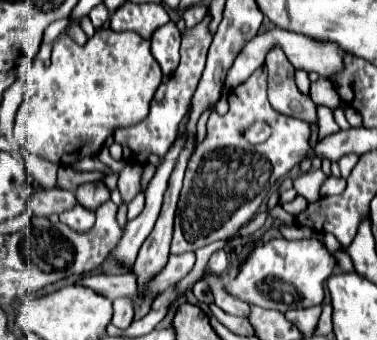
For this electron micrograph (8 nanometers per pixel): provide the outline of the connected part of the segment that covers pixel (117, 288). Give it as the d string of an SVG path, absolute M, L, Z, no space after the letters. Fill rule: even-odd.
M134 272L120 274L120 276L92 274L92 276L82 278L78 284L90 286L92 290L96 290L98 294L102 294L102 296L106 296L110 300L116 300L116 298L132 300L132 304L136 306L134 320L140 320L150 312L152 298L140 298L140 288L136 286L136 274Z

